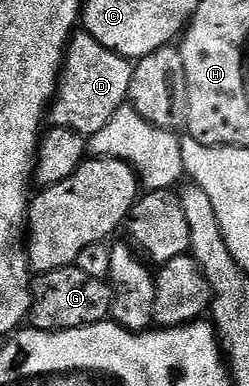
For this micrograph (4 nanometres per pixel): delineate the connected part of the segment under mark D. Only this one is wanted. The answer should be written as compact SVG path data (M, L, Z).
M75 31L66 46L62 70L48 109L49 123L55 128L79 132L87 138L96 135L104 130L104 126L108 126L112 114L116 114L116 110L120 110L127 103L133 73L134 64L127 57L96 42L90 32Z

